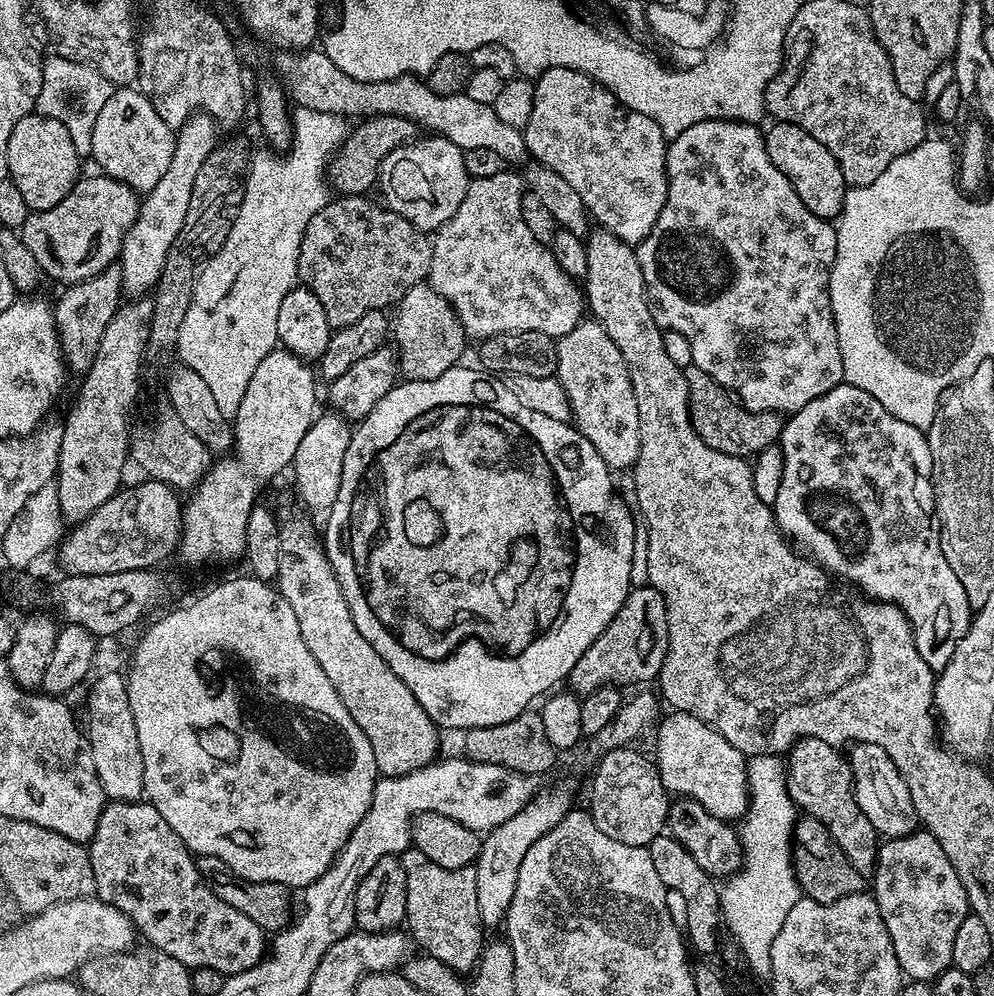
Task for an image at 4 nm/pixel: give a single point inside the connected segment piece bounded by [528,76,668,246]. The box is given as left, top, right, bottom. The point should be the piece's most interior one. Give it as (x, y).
(614, 158)

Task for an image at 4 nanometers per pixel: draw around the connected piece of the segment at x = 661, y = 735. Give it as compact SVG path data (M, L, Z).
M675 710L667 714L669 716L665 715L655 729L656 756L654 755L654 763L666 792L677 792L680 795L677 797L700 803L718 820L739 821L750 803L746 757L734 750L734 746L730 746L730 742L726 742L718 730L694 718L694 714Z

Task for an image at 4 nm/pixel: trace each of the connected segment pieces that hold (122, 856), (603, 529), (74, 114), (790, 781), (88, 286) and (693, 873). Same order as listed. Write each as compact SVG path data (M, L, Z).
M118 800L105 803L87 849L90 866L94 866L96 896L126 914L133 928L143 939L145 936L149 940L147 943L151 947L170 954L170 958L178 958L178 962L185 964L189 970L218 970L225 978L236 976L242 970L250 970L264 959L266 933L254 922L250 922L246 914L234 910L234 906L222 902L222 898L214 894L198 870L197 857L188 851L182 838L170 830L170 822L158 814L154 805Z
M464 367L446 370L446 374L438 378L397 383L390 394L374 406L372 413L355 425L346 450L346 462L342 462L342 486L338 486L338 498L326 513L328 525L322 528L324 552L350 606L358 634L378 650L386 666L410 686L410 694L418 698L422 710L444 730L467 730L510 722L510 718L518 718L518 714L529 711L531 704L528 703L535 696L543 697L563 685L570 670L574 670L574 662L590 650L594 638L610 626L614 614L618 614L622 602L626 602L634 584L632 559L636 552L638 556L638 524L633 509L628 509L616 493L612 485L613 473L598 450L594 450L571 423L546 418L546 414L522 406L522 402L511 395L505 394L501 400L483 400L480 391L484 388L485 373L475 367Z
M52 56L45 61L42 88L36 99L36 112L41 116L52 117L66 126L70 138L74 139L75 149L82 158L91 155L91 140L96 118L113 93L113 85L100 72L76 60Z
M821 739L799 740L786 756L787 790L793 802L807 817L822 822L830 830L835 844L846 854L851 865L868 878L875 873L880 835L857 804L852 788L852 768L845 755L839 752L835 745Z
M119 267L104 268L82 282L67 285L63 289L64 293L54 300L52 313L56 319L56 333L60 336L60 353L63 354L64 363L71 371L73 368L77 374L83 374L90 370L98 354L102 334L106 326L110 326L110 318L119 310L122 303L121 280Z
M661 834L656 836L647 846L651 861L654 862L655 872L662 878L669 893L680 895L680 900L684 903L684 924L682 920L682 928L686 933L687 943L690 945L691 951L696 952L712 952L720 944L720 928L724 924L724 913L720 911L720 888L717 881L706 870L702 870L694 857L686 850L680 841L669 834Z

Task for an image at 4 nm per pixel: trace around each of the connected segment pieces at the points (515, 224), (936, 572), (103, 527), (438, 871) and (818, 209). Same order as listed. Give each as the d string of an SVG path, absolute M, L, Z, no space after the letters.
M516 170L508 171L512 172L496 172L493 176L480 176L477 180L475 177L469 183L466 198L462 198L462 206L458 206L454 218L450 218L450 222L446 222L440 228L437 228L431 237L432 261L430 262L427 283L432 285L435 292L442 294L442 298L446 298L446 302L450 302L450 306L455 310L457 318L460 319L461 326L464 327L465 337L472 339L473 336L473 341L479 342L488 336L505 336L508 332L541 332L547 336L559 338L570 334L570 330L574 330L574 326L578 326L580 321L585 319L586 297L581 285L572 277L566 275L562 270L562 266L558 266L551 247L538 242L538 238L534 238L534 234L530 234L530 229L526 226L520 209L522 199L522 191L520 192L520 184L522 188L521 173Z
M842 382L834 390L814 398L814 402L806 402L802 410L791 413L783 421L778 443L784 455L784 469L782 470L782 486L778 490L774 511L776 524L781 532L797 549L807 550L811 559L829 573L834 572L856 582L857 586L865 592L865 597L873 601L883 600L885 604L901 608L904 611L904 617L912 627L914 646L918 654L922 654L922 662L926 662L926 666L930 666L932 672L939 674L946 666L946 662L954 658L954 650L958 642L966 634L968 625L972 623L974 610L968 605L966 590L962 590L962 582L958 582L958 574L950 570L950 562L946 562L946 554L942 554L940 520L936 516L936 499L932 489L932 459L925 429L910 426L910 422L902 422L902 418L894 418L894 414L890 414L890 410L886 410L886 406L878 402L878 398L870 398L866 390L858 390L858 386L850 386Z
M145 479L133 488L121 487L94 514L81 520L58 545L60 564L69 576L114 574L122 570L155 569L180 543L182 500L168 485Z
M411 846L398 859L402 870L406 870L406 928L411 939L419 947L421 944L427 955L438 958L438 962L446 962L446 966L458 973L471 973L486 947L486 929L478 910L475 867L446 870L446 866L437 866Z
M779 122L771 126L772 129L764 132L766 154L770 154L770 162L774 162L774 166L786 174L790 186L794 186L798 198L802 198L802 206L806 206L810 214L829 222L835 221L844 209L846 185L834 154L830 154L830 150L826 150L818 138L806 134L802 126Z

